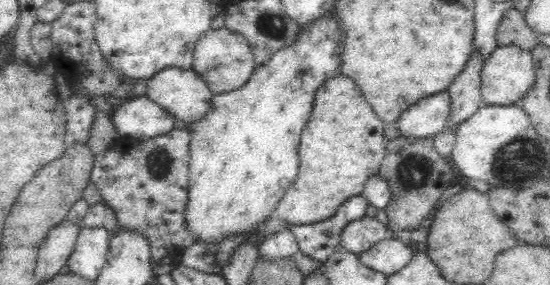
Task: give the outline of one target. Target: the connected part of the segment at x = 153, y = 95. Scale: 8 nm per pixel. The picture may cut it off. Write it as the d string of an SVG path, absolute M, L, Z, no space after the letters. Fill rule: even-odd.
M167 66L167 68L159 70L157 74L153 74L149 79L146 95L161 108L173 114L175 118L183 120L183 122L192 123L199 120L205 116L209 106L211 106L211 98L214 94L193 68L183 70L176 66Z

